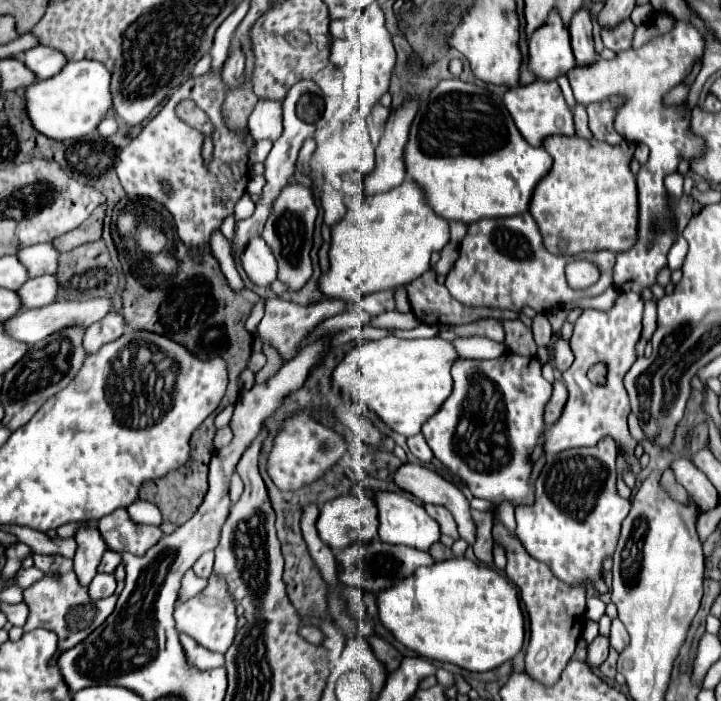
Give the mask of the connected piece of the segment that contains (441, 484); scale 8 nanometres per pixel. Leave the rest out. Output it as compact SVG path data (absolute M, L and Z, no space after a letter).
M402 463L392 471L392 479L400 489L412 493L422 503L444 505L454 515L460 537L470 545L474 543L474 521L470 517L468 501L456 485L416 463Z

